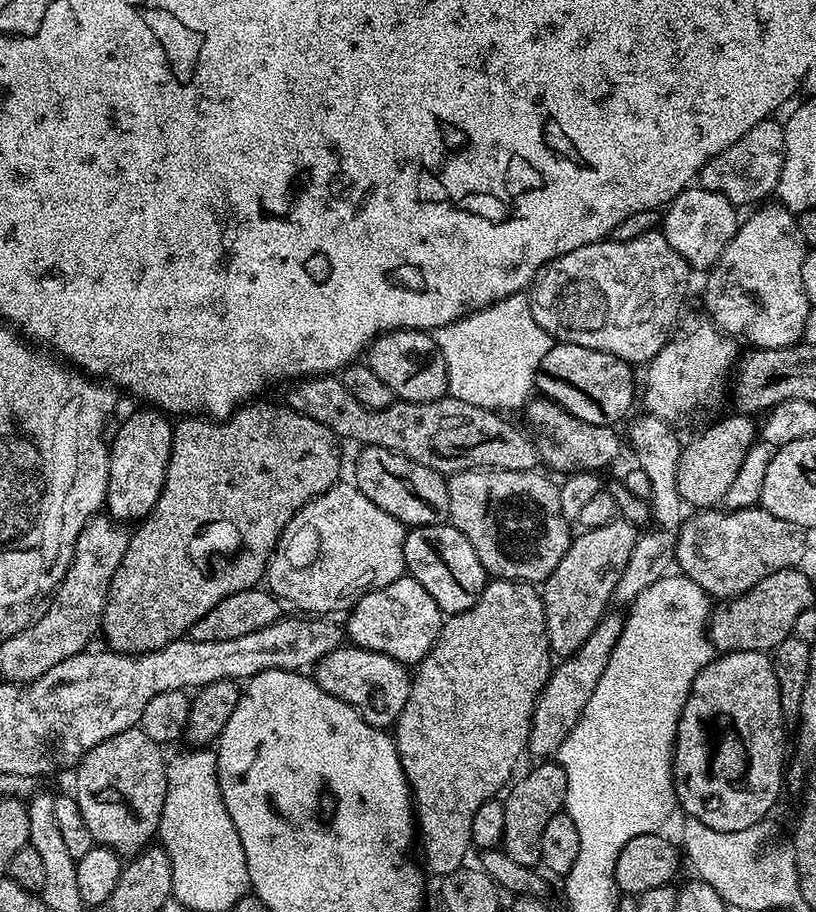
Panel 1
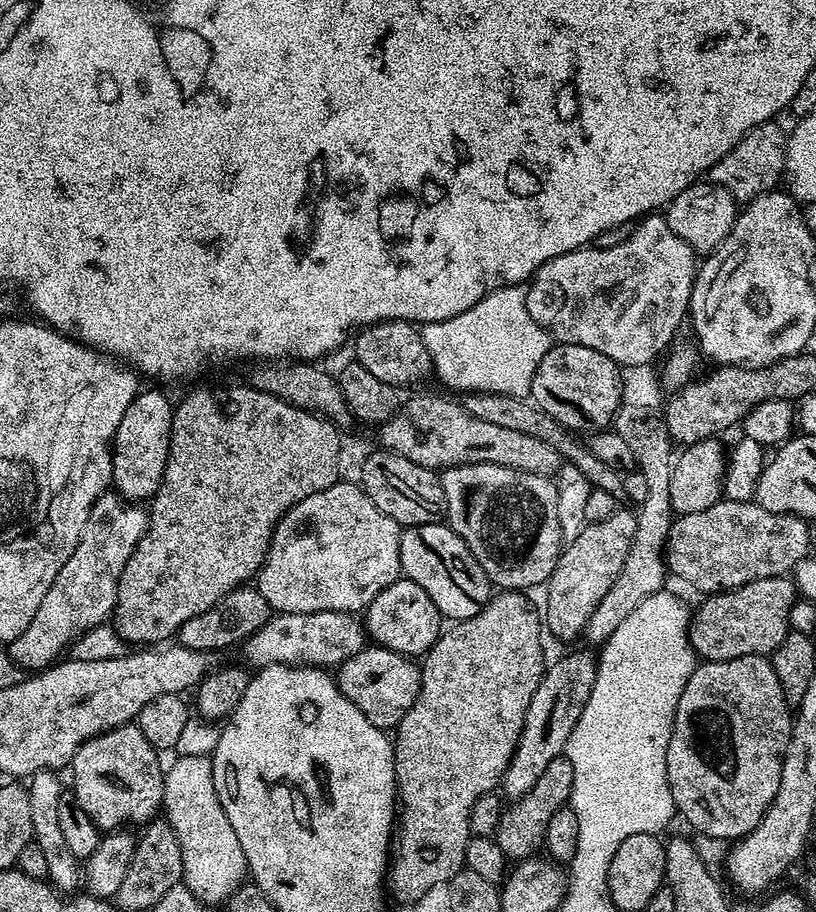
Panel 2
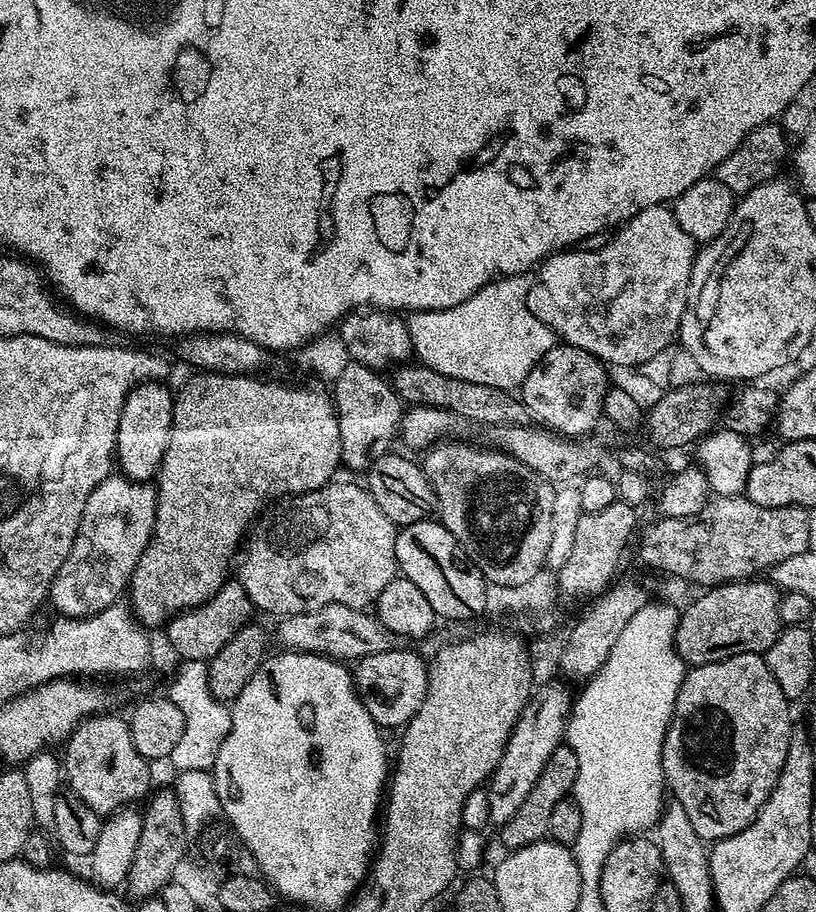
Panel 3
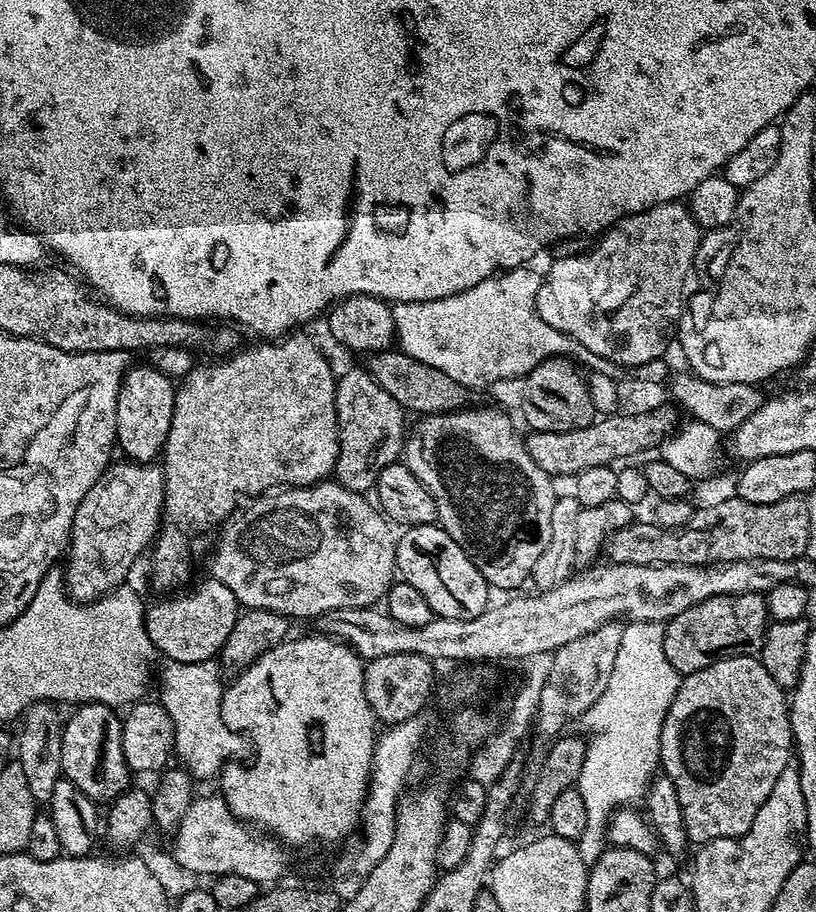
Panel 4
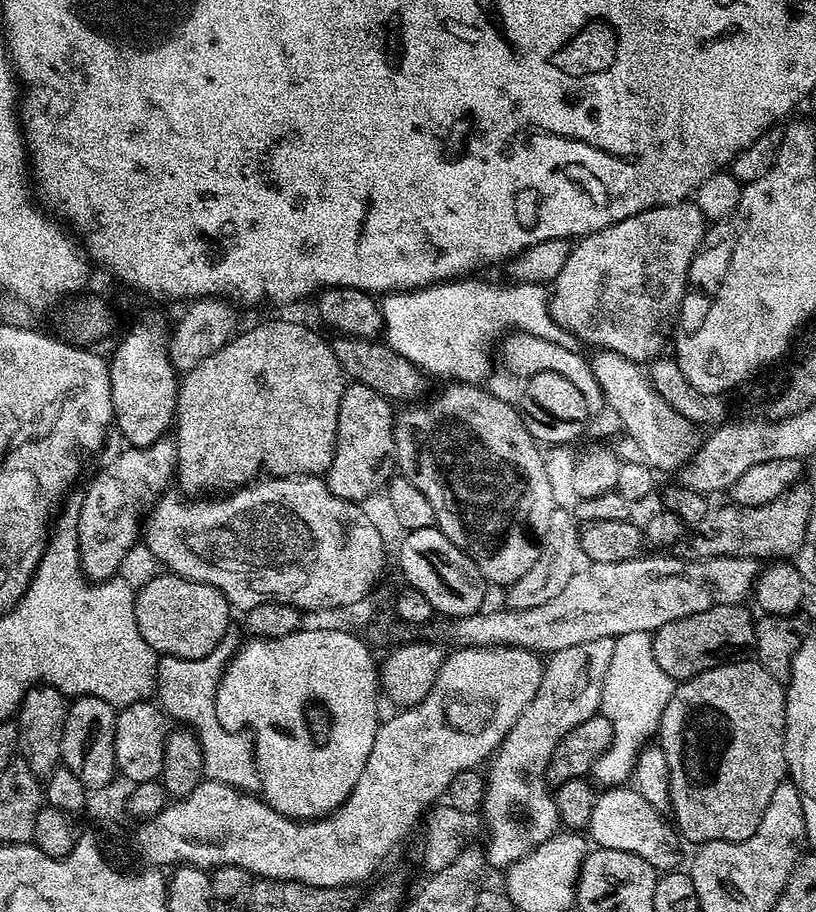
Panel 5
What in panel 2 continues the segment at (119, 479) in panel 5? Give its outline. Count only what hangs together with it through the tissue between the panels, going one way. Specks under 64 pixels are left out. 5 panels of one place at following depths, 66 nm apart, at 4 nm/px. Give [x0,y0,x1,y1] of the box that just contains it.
[7,490,148,674]

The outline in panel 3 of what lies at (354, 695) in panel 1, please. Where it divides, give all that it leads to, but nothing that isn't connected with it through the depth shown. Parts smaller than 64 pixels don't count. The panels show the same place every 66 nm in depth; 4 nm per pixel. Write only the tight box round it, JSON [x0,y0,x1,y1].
[355,646,429,729]

